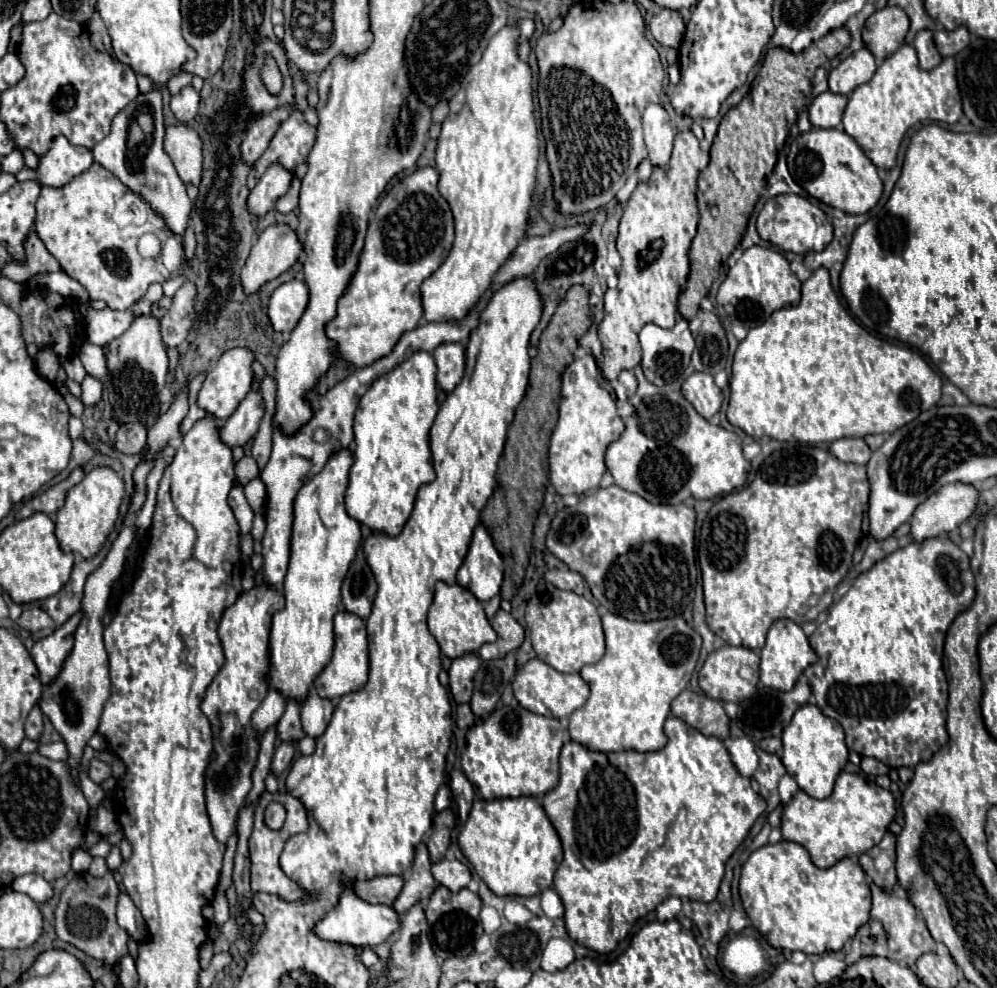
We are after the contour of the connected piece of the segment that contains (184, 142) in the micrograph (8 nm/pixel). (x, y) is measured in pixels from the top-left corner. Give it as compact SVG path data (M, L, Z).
M186 125L166 127L164 151L170 155L180 179L184 183L200 185L202 177L202 141L196 131Z

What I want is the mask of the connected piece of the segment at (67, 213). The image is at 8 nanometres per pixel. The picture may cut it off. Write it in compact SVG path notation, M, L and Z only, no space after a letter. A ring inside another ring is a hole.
M94 163L84 175L76 177L64 187L42 187L42 193L36 203L36 221L34 231L46 245L48 253L56 257L56 261L62 265L62 269L76 281L80 281L92 299L102 299L110 309L126 311L134 303L138 303L146 289L152 283L164 283L168 279L174 279L178 275L188 275L190 267L184 259L184 241L182 237L176 237L164 221L150 205L140 197L138 193L132 193L112 171L104 169L102 165ZM144 233L162 235L162 251L158 257L146 259L138 253L138 239Z

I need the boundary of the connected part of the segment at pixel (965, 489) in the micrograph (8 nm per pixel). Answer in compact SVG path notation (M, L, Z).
M956 483L940 487L914 511L910 519L912 539L924 541L954 531L974 513L976 503L978 489L974 485Z

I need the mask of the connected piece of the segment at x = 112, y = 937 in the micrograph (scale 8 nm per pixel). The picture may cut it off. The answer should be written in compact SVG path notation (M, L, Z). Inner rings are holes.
M78 873L62 891L60 903L56 907L56 935L82 949L94 959L100 959L108 965L114 965L120 961L122 955L128 953L126 949L126 939L128 933L120 929L116 923L116 897L120 889L118 883L114 881L112 873L106 873L104 877L92 877L90 873Z

